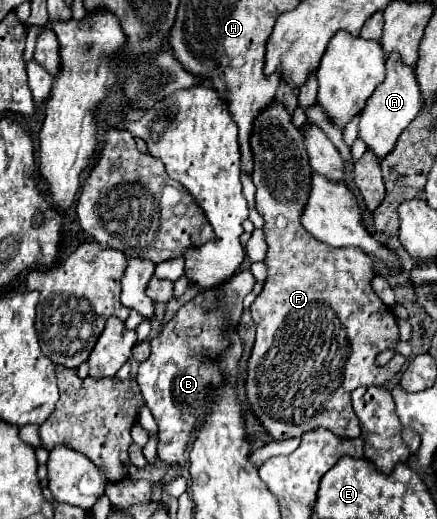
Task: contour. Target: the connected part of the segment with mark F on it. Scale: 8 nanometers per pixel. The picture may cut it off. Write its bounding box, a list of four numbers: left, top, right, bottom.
[246,100,406,440]

